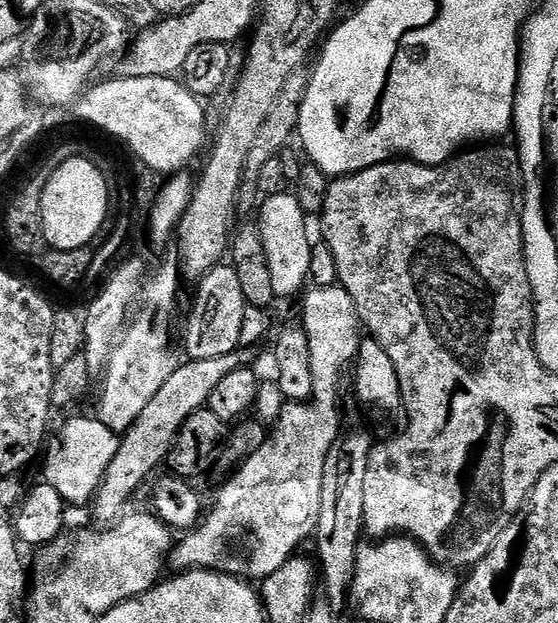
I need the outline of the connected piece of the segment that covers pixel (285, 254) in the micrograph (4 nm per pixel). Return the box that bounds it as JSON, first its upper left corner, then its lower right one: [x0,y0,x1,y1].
[257,194,313,300]

